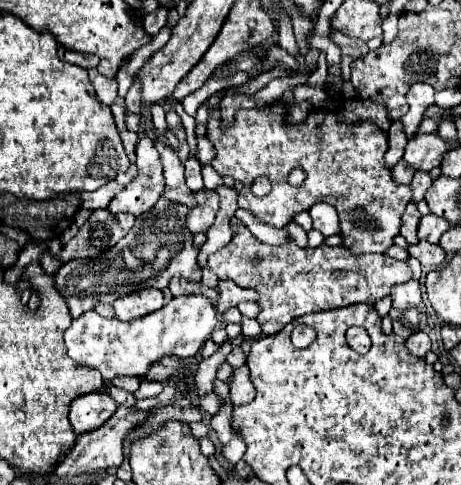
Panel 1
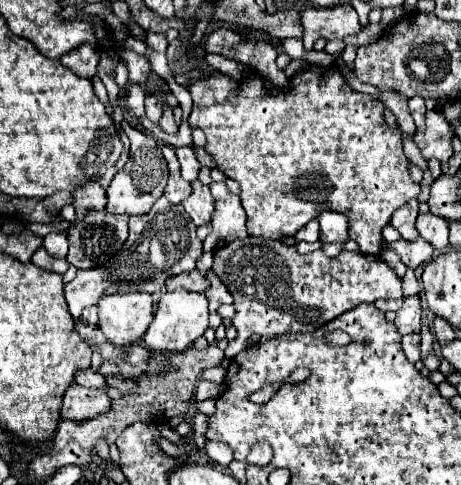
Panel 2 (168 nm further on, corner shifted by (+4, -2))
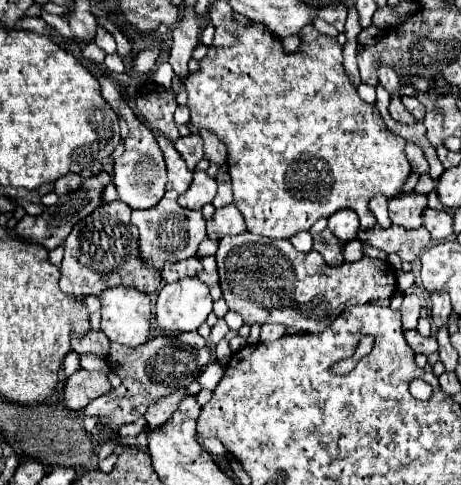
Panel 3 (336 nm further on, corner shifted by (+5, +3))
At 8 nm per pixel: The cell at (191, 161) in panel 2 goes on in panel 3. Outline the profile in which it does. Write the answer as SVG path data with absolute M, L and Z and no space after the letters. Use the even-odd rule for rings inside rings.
M191 133L189 137L181 137L175 143L175 149L179 151L179 155L187 161L187 167L193 171L197 161L203 159L203 139L197 133Z

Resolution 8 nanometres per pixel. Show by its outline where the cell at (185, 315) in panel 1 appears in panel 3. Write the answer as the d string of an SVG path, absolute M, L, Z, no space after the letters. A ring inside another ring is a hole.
M197 277L167 283L157 297L157 323L165 331L197 331L211 313L211 305L209 287Z

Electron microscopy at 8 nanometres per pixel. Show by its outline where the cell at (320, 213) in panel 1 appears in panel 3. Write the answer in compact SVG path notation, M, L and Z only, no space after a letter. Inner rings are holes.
M339 209L329 217L329 229L341 241L353 241L359 231L359 217L351 209Z

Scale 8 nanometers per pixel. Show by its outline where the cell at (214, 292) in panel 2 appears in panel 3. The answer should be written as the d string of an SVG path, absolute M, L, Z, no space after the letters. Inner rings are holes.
M201 257L203 263L203 271L199 273L199 279L211 289L211 297L213 301L221 299L221 287L219 287L219 275L217 275L217 265L215 265L215 257Z

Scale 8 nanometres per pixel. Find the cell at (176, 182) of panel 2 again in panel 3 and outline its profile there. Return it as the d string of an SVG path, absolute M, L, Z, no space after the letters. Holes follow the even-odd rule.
M157 135L157 143L159 143L161 151L163 151L165 165L167 165L167 175L169 175L167 189L173 189L177 193L187 191L187 187L191 185L191 179L193 179L193 171L187 169L183 157L177 153L173 143L165 139L165 135Z

